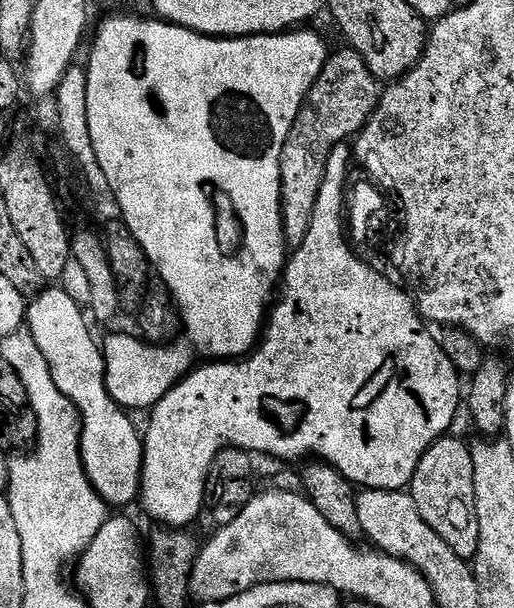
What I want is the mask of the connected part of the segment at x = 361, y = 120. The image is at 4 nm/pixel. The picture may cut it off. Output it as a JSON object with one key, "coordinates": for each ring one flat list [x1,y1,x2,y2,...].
{"coordinates":[[344,46,341,52,333,51,329,55,322,74,308,91,305,100,290,134,286,138,286,146,282,146,282,222,284,236,289,245,295,246,306,238,306,230,310,230,310,218,314,218,314,206,318,203,318,190,322,190,322,178,326,174,326,162,336,144,351,141,367,124,368,120,377,115,382,95,381,81,376,79,376,73,366,66,366,62,351,46]]}

